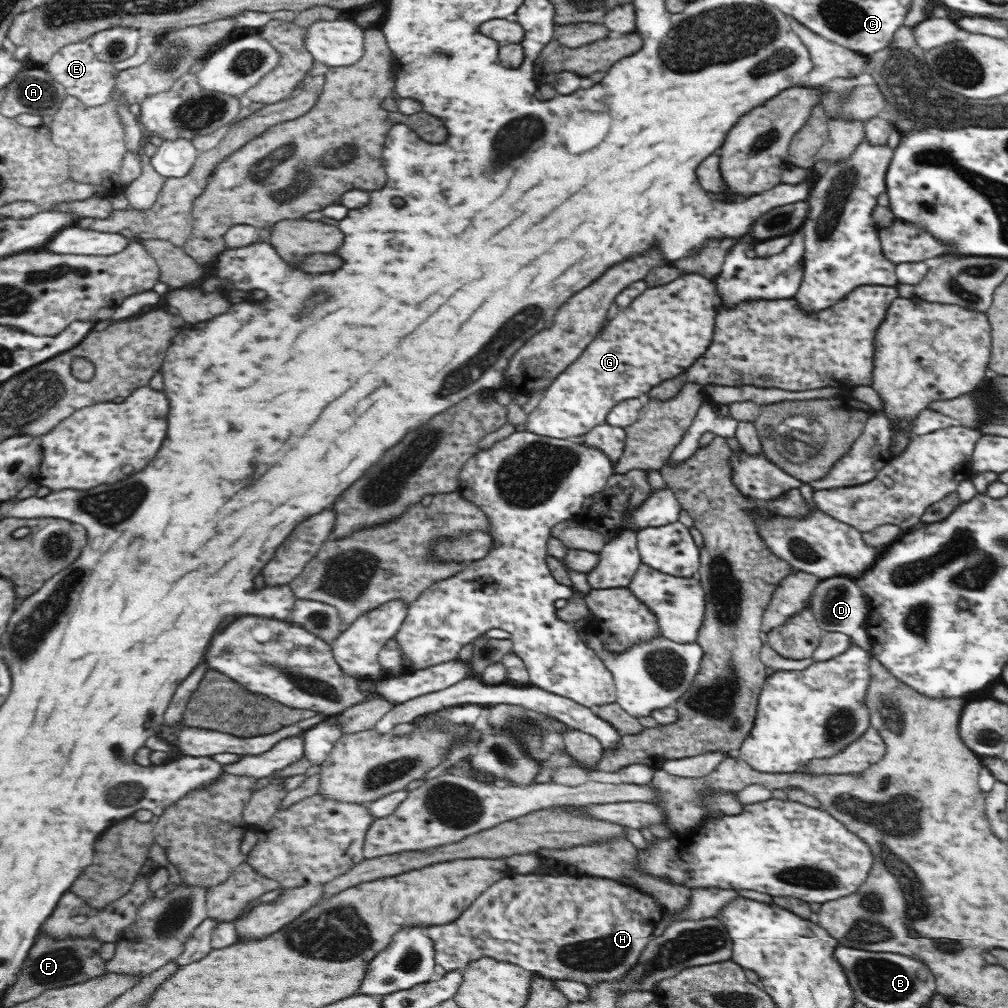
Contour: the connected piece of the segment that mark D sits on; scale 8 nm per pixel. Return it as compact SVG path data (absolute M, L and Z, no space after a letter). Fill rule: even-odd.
M833 577L822 579L812 593L810 610L824 632L842 633L848 635L858 645L866 650L870 648L869 635L864 628L868 612L868 598L858 587L856 581L847 577Z

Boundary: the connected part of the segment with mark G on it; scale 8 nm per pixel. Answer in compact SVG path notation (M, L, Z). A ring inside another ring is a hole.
M686 273L664 286L647 288L630 305L610 314L610 321L593 338L593 342L550 382L539 404L526 414L523 424L525 430L553 439L582 438L595 426L606 423L608 412L618 402L643 398L654 386L678 376L696 358L700 358L712 343L716 306L720 300L714 279L696 273Z

